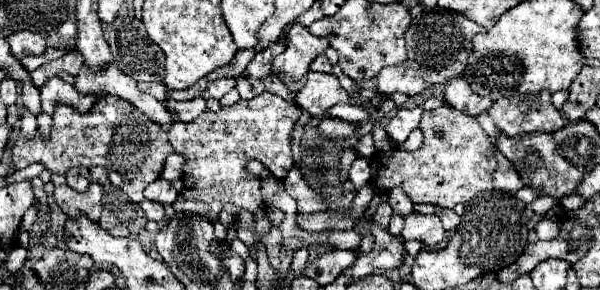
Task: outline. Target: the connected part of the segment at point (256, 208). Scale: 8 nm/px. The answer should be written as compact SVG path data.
M262 92L252 100L240 100L232 106L222 106L218 112L204 110L196 120L182 122L172 114L172 130L168 130L170 144L174 152L184 158L184 190L178 194L178 200L172 204L176 212L196 214L218 222L218 214L224 204L232 202L248 210L256 222L254 232L268 234L272 230L270 220L266 218L266 204L262 200L262 178L250 174L246 164L256 158L264 168L278 180L284 180L294 164L290 152L290 134L302 116L302 110L280 96Z

